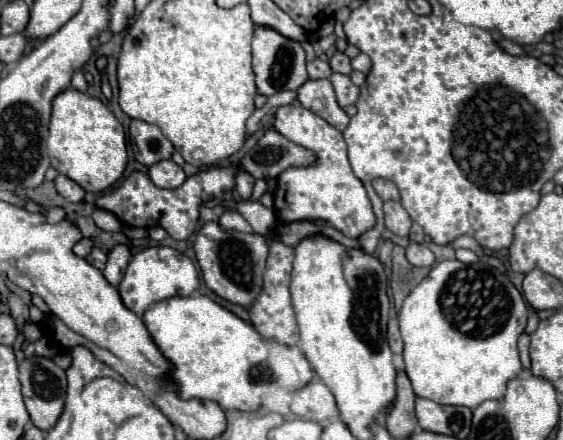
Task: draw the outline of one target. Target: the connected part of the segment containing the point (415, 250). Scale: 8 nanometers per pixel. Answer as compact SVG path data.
M410 243L406 247L406 259L414 267L430 267L430 265L434 265L434 253L422 243Z

